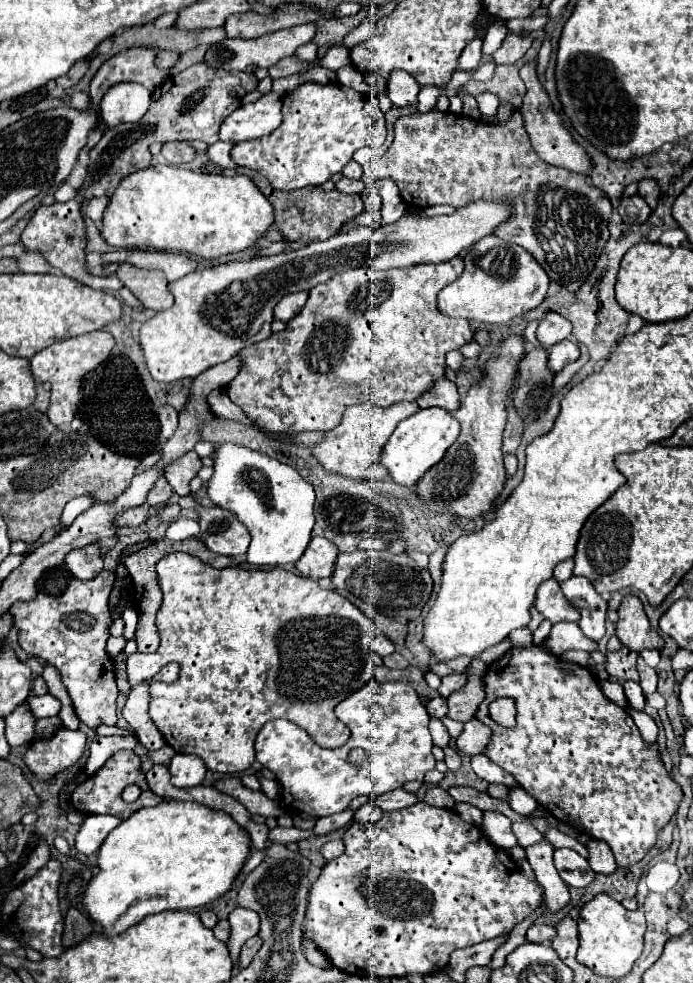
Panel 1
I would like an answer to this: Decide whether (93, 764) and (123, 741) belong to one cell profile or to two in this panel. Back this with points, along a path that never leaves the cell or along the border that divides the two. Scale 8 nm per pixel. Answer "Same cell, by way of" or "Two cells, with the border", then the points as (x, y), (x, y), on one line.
Same cell, by way of (106, 748)

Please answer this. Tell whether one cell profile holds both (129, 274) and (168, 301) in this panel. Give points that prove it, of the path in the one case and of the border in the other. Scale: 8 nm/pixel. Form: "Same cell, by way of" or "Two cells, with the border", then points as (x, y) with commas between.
Same cell, by way of (146, 285)

